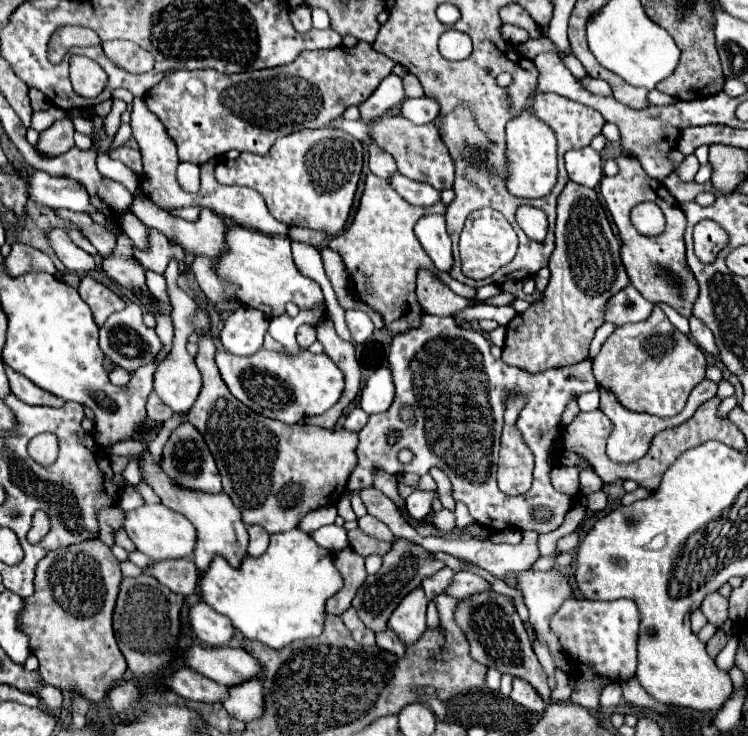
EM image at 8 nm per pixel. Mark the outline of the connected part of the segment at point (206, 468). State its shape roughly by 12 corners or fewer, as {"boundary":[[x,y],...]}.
{"boundary":[[181,424],[163,446],[163,470],[191,490],[221,492],[197,428]]}

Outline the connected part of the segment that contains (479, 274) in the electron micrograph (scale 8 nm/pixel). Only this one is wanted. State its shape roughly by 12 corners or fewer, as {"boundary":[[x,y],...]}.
{"boundary":[[497,210],[469,214],[461,270],[489,278],[517,252],[517,234]]}

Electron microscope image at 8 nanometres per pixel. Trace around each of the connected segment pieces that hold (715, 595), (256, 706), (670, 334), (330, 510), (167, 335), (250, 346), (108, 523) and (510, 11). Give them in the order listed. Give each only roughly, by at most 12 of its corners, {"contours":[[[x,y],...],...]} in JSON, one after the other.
{"contours":[[[719,592],[705,596],[701,610],[721,628],[729,620],[729,600]],[[259,680],[229,688],[223,708],[243,720],[263,714]],[[657,306],[593,358],[625,408],[679,414],[703,350]],[[335,506],[309,512],[299,528],[315,532],[337,518]],[[159,316],[155,332],[165,344],[165,352],[171,348],[173,324],[171,318]],[[239,306],[221,330],[231,354],[251,356],[261,348],[269,318]],[[99,508],[99,538],[113,546],[113,530],[123,526],[121,508]],[[517,4],[503,6],[501,22],[525,28],[531,38],[541,36],[539,26]]]}

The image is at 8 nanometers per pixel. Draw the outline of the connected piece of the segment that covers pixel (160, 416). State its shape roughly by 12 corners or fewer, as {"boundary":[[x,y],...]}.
{"boundary":[[155,392],[147,400],[149,420],[165,422],[173,410]]}

